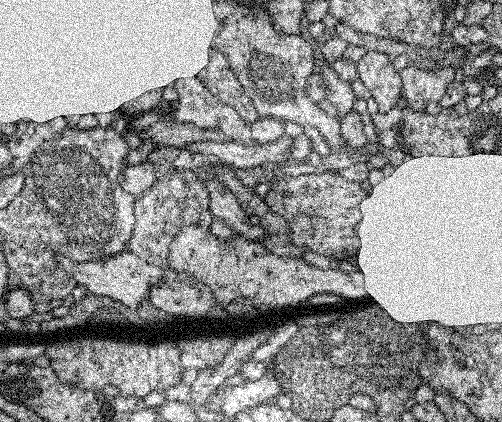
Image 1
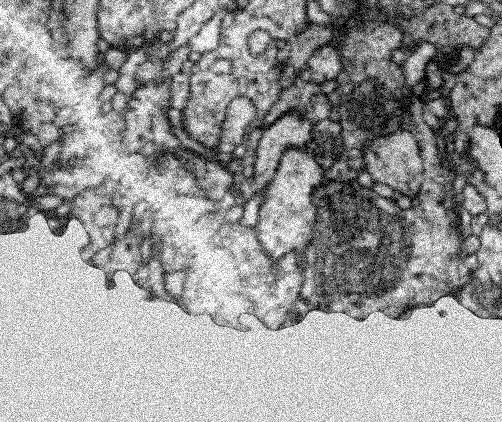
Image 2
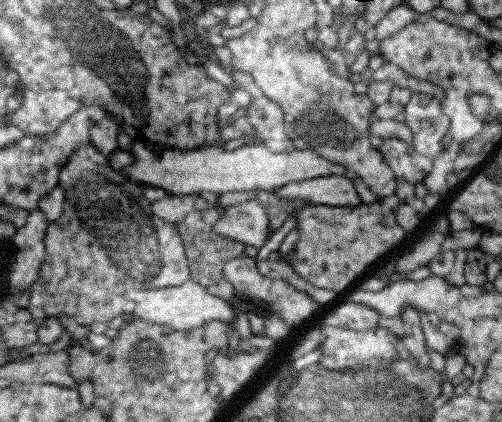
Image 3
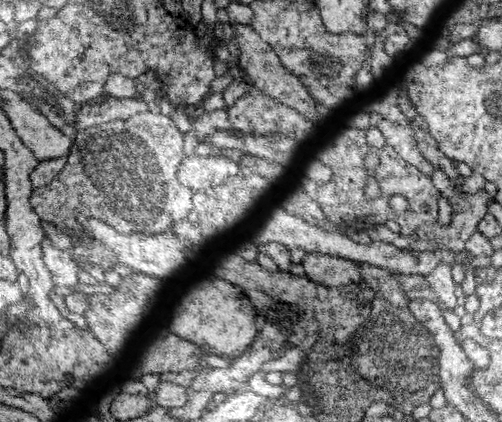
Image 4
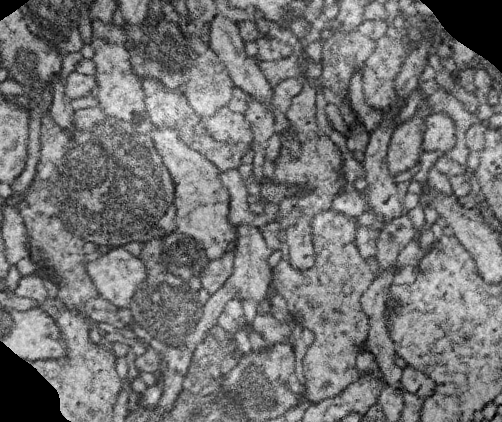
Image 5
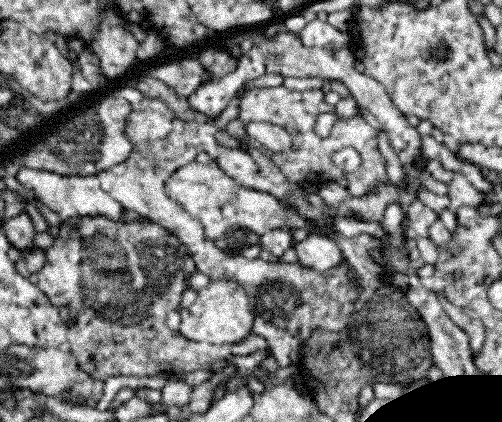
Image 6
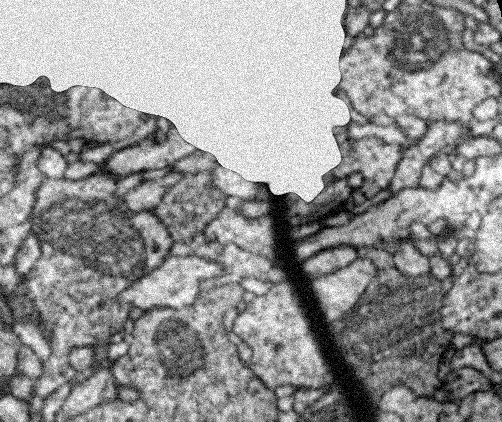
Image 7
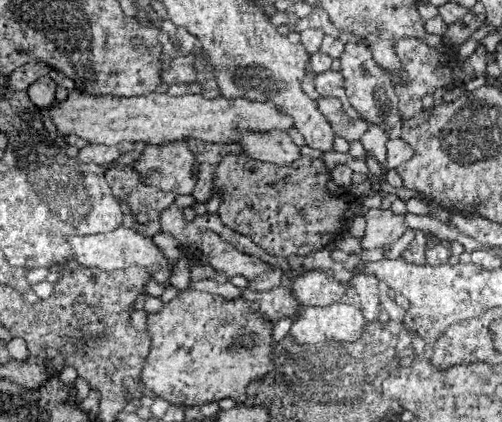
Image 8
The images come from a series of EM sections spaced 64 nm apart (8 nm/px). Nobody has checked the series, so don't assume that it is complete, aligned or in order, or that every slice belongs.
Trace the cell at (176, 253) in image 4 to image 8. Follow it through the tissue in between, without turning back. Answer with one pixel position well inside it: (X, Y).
(125, 247)

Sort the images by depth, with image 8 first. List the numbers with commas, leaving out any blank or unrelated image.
8, 3, 7, 1, 4, 6, 2, 5

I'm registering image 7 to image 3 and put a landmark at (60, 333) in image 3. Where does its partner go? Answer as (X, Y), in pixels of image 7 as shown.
(89, 357)

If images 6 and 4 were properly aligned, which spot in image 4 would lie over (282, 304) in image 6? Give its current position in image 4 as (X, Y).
(286, 318)

